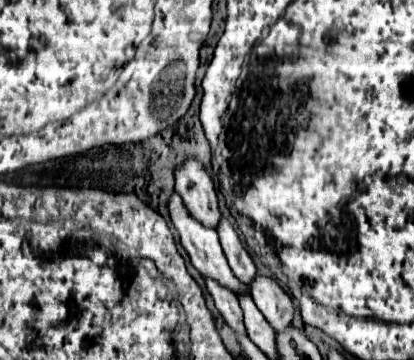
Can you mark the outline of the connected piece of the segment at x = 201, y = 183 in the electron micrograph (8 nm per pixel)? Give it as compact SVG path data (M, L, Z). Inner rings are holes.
M188 158L176 166L176 192L182 196L188 212L202 224L216 228L220 222L214 182L198 158Z

